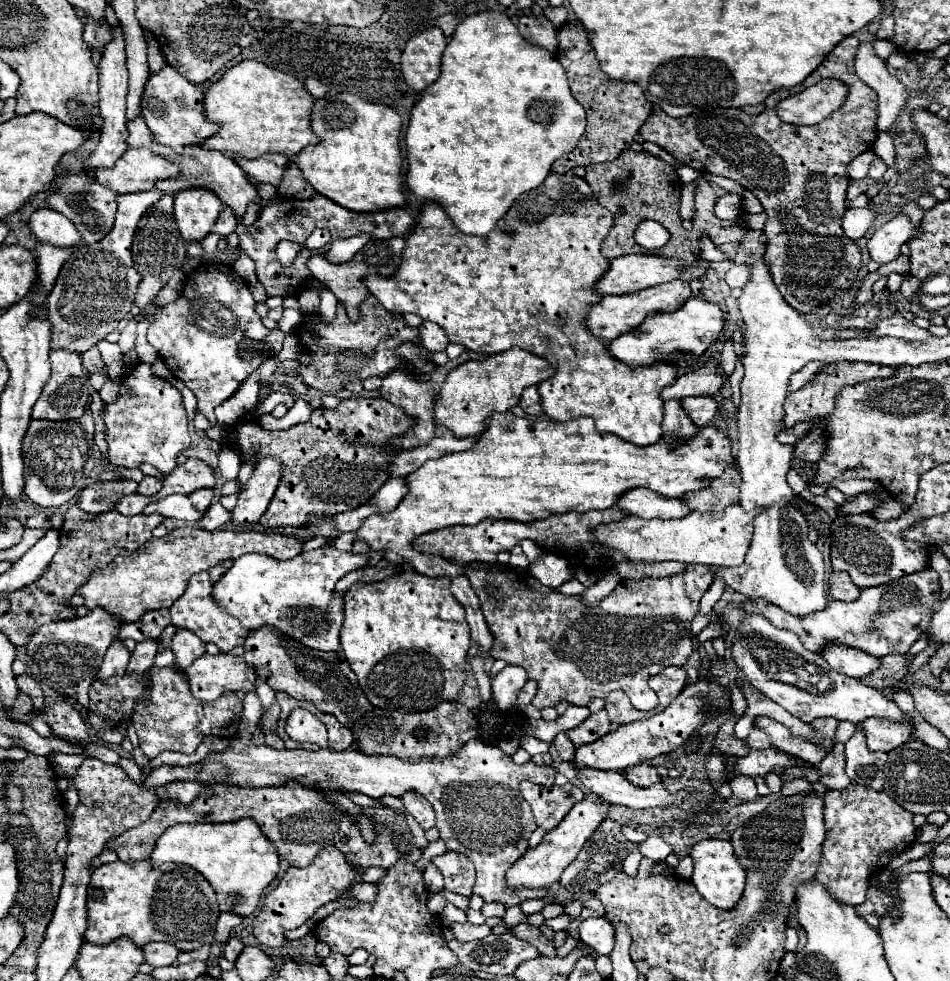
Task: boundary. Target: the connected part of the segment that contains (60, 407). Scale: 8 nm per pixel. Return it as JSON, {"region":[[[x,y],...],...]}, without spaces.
{"region":[[[53,348],[49,352],[49,358],[51,358],[51,376],[45,382],[45,388],[39,400],[35,402],[31,416],[39,420],[53,420],[53,422],[79,418],[85,412],[85,406],[89,400],[89,384],[81,366],[81,354],[69,352],[63,348]]]}

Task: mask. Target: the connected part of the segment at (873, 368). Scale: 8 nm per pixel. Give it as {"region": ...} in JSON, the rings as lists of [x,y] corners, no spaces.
{"region":[[[835,362],[825,366],[823,372],[819,372],[815,376],[815,380],[811,380],[809,384],[805,384],[801,390],[787,394],[785,402],[785,428],[795,426],[797,422],[811,422],[811,420],[825,420],[833,408],[835,408],[835,396],[843,386],[853,386],[853,384],[861,384],[865,380],[873,380],[873,378],[889,378],[897,374],[897,368],[889,368],[889,366],[879,366],[879,364],[867,364],[867,362]]]}

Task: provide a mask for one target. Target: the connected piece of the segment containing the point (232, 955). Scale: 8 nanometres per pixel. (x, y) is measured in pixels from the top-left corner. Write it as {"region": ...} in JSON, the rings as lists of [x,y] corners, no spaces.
{"region":[[[231,936],[231,938],[229,938],[229,942],[225,944],[225,952],[223,952],[223,956],[225,956],[229,962],[233,962],[233,964],[235,964],[235,960],[239,958],[239,954],[241,954],[241,950],[243,950],[243,948],[245,948],[245,946],[243,946],[241,938]]]}

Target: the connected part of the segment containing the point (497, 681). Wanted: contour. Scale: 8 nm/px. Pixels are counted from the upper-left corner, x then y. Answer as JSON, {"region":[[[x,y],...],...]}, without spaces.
{"region":[[[505,666],[493,680],[493,700],[497,702],[497,708],[511,710],[517,704],[517,694],[527,682],[527,672],[519,666]]]}

